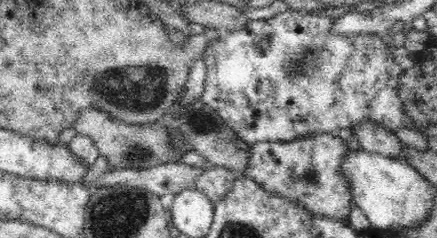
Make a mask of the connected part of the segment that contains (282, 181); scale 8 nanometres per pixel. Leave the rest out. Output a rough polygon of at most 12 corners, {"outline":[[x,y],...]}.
{"outline":[[324,132],[248,146],[241,174],[310,213],[347,222],[354,203]]}

